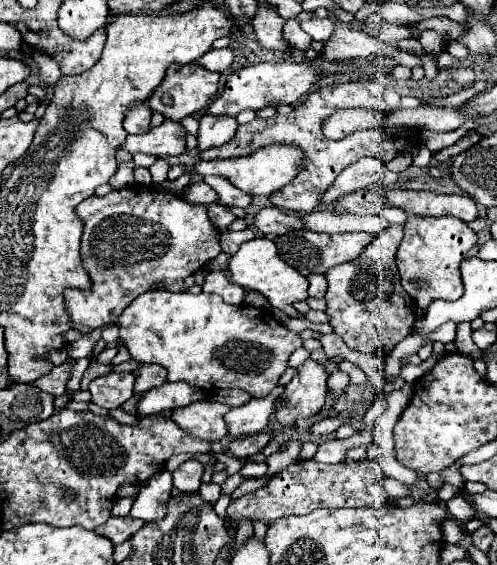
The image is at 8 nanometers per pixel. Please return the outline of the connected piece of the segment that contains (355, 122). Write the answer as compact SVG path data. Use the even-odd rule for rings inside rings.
M344 108L336 110L322 122L322 134L332 140L346 138L352 132L380 128L380 116L372 108Z

